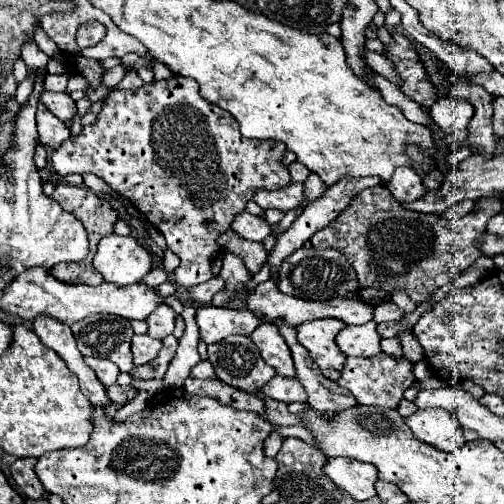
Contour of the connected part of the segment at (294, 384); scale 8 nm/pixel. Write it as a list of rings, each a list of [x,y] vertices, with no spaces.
[[[276,374],[264,388],[262,388],[264,396],[270,396],[274,400],[282,400],[282,402],[306,402],[306,390],[302,388],[300,380],[294,378],[286,378]]]

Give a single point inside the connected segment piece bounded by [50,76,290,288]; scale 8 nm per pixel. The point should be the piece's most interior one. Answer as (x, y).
(160, 143)

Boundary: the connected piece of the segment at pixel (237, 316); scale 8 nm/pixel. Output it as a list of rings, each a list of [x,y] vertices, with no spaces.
[[[204,306],[196,312],[196,322],[200,328],[200,338],[206,344],[214,344],[232,334],[246,334],[256,330],[260,324],[258,316],[248,310],[232,310],[232,308],[216,308]]]

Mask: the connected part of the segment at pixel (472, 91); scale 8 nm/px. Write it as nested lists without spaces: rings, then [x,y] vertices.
[[[456,82],[450,92],[474,106],[474,116],[468,124],[468,148],[472,154],[492,158],[496,150],[496,136],[492,130],[492,96],[484,88],[478,88],[478,84],[470,82]]]

